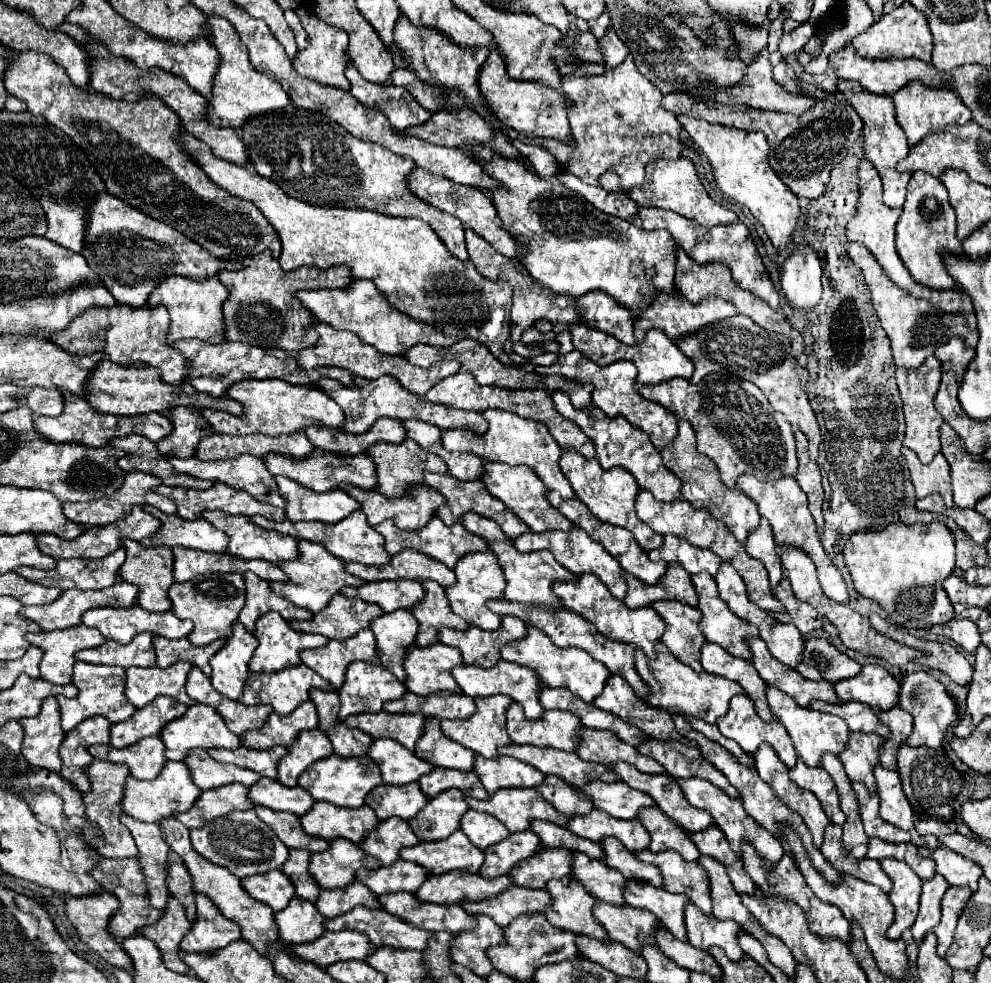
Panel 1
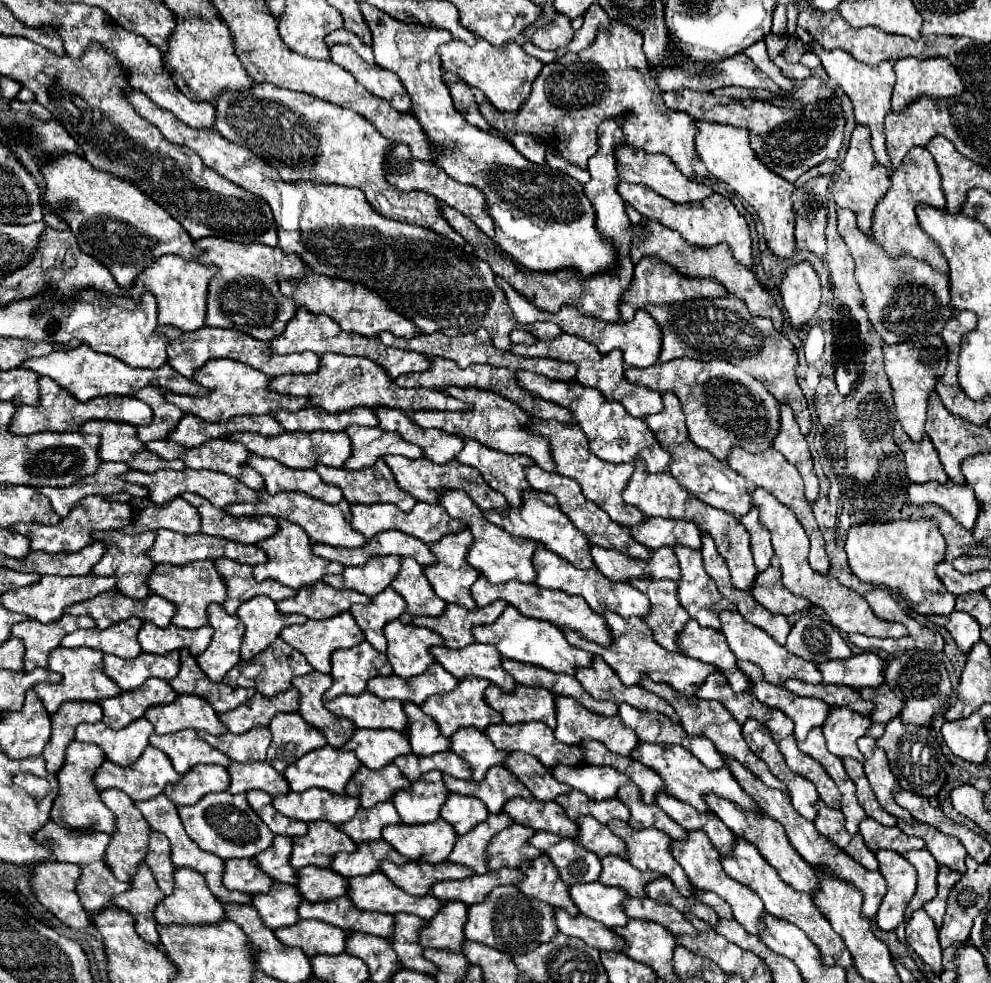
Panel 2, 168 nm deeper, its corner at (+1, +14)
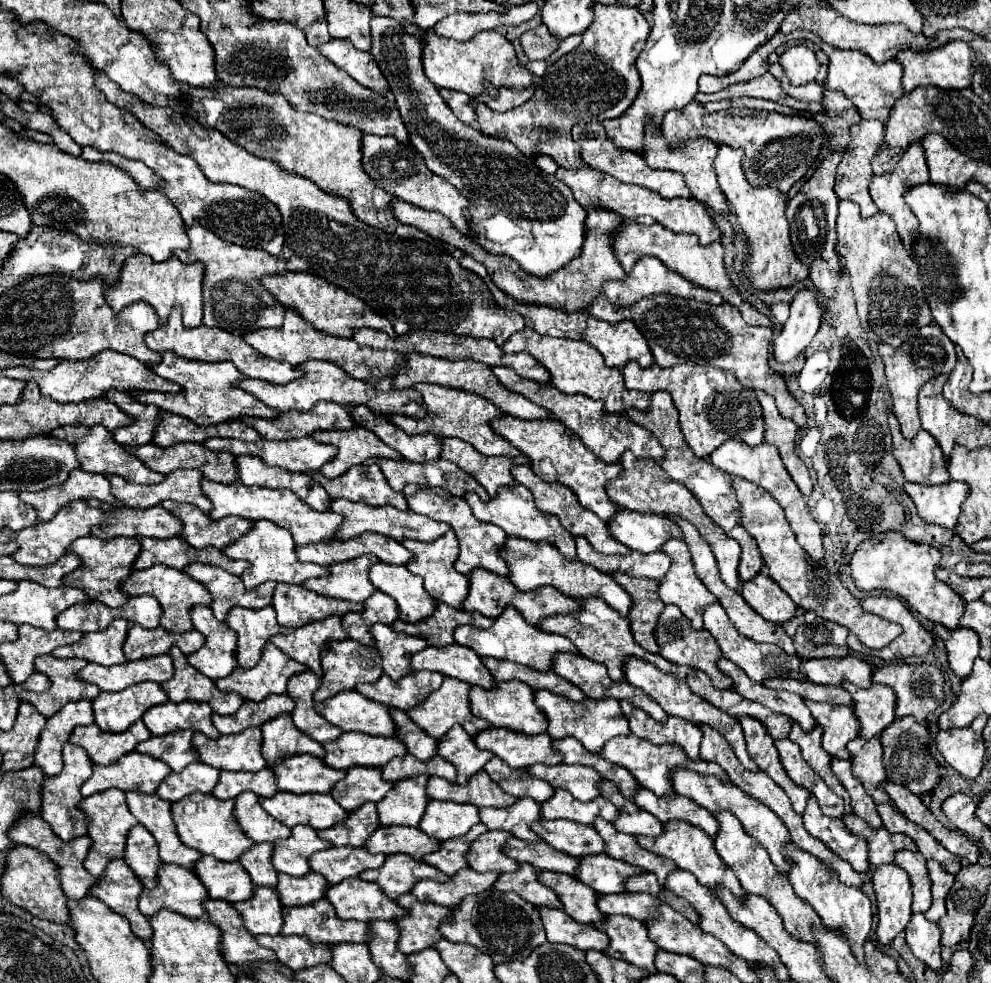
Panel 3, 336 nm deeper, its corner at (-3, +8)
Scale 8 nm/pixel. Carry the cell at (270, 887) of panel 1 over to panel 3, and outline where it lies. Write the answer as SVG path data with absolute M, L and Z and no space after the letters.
M202 856L194 864L194 872L208 890L210 898L234 904L252 896L254 884L240 862L220 862L212 856Z

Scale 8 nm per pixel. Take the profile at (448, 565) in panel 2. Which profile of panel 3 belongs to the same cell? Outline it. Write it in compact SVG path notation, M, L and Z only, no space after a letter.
M448 530L444 536L432 540L432 542L416 542L416 540L402 540L400 542L404 548L412 550L412 560L406 564L412 574L422 576L424 580L424 590L436 600L444 602L452 608L462 608L464 598L468 596L468 576L460 574L454 570L454 562L458 556L458 540L452 530Z

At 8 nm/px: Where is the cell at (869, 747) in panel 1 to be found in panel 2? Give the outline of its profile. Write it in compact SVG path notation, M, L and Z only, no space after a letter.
M834 708L830 710L830 716L826 724L822 726L828 750L840 758L854 758L858 762L864 762L864 756L858 750L858 738L866 734L872 720L868 716L854 714L848 708Z

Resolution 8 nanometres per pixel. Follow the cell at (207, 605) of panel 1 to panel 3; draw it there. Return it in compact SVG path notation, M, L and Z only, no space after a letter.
M156 564L156 566L146 568L146 570L132 570L128 574L128 578L124 578L124 582L120 582L120 586L122 586L122 592L126 592L128 596L140 596L140 594L154 596L162 606L160 626L170 630L170 632L188 632L188 630L192 630L190 608L196 606L196 604L206 604L208 606L212 602L210 592L202 584L198 584L196 580L186 576L182 570L168 568L164 564Z

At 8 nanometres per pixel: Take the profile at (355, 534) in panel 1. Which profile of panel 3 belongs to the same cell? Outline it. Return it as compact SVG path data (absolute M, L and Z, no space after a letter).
M208 478L202 480L202 492L204 496L212 502L212 510L208 512L208 516L212 520L220 520L224 516L240 516L246 520L270 520L274 524L278 524L280 528L286 528L292 532L294 542L298 546L302 544L316 544L316 542L324 542L324 540L334 540L334 532L338 530L342 516L334 514L334 512L316 512L312 510L308 504L304 504L302 500L298 500L290 490L272 490L272 488L260 488L260 486L244 486L240 482L232 482L232 484L220 484L220 482L212 482Z

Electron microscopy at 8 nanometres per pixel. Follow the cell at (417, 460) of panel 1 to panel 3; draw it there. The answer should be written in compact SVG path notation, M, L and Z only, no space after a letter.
M358 426L348 428L348 432L314 432L312 438L322 444L332 444L338 450L336 458L320 468L320 472L328 478L342 476L348 468L362 464L368 458L402 458L398 452L392 452L392 448L388 448L376 434Z

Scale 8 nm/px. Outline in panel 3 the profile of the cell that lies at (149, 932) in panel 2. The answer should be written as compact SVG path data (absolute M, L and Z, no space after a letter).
M122 858L110 860L102 878L98 878L98 884L90 888L90 894L130 922L130 928L138 938L150 940L152 928L148 926L146 916L142 916L138 910L140 892L142 884Z

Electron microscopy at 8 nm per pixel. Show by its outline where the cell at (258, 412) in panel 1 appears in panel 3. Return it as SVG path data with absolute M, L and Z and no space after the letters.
M162 352L162 362L148 366L158 376L176 382L182 386L182 392L178 394L162 394L162 392L134 392L136 400L146 400L146 404L156 404L160 410L184 416L200 426L212 426L220 424L224 420L238 420L240 416L260 416L260 418L276 418L280 414L278 410L268 408L264 402L254 398L252 394L244 392L236 386L238 380L244 380L244 376L236 370L232 362L200 362L200 360L188 360L182 356L176 356L174 352Z

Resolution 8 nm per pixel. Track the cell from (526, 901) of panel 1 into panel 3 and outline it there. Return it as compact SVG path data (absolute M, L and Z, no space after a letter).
M466 868L464 872L458 872L452 876L448 882L436 882L436 880L420 880L412 888L412 894L418 900L440 904L440 906L456 906L462 902L464 896L468 894L480 894L488 890L496 882L498 874L494 872L474 872L472 868Z

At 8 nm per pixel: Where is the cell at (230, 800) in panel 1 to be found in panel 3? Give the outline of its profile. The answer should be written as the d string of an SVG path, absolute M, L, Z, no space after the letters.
M192 762L182 772L166 776L156 794L168 802L178 802L194 792L210 794L218 782L218 774L220 770L212 766L206 766L202 762Z

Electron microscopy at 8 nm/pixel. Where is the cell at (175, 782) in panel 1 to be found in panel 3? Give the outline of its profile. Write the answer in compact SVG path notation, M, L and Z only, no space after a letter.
M130 752L108 766L94 766L92 776L82 784L82 796L92 796L108 788L138 790L154 794L158 784L170 774L168 764L152 756Z

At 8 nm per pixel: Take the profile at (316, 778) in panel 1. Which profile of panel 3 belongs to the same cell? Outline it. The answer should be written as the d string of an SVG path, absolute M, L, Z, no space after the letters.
M296 754L280 760L272 766L278 790L308 794L308 792L330 792L330 788L344 778L346 770L332 770L322 764L320 758L310 754Z

